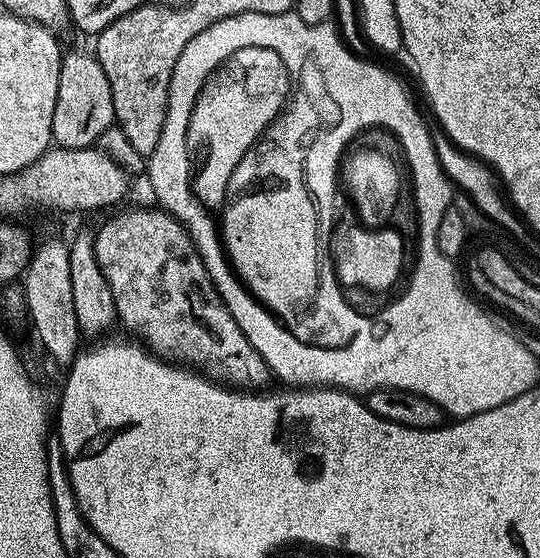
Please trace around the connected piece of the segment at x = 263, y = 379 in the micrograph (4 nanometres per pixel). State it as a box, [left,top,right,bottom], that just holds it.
[95,207,271,389]

